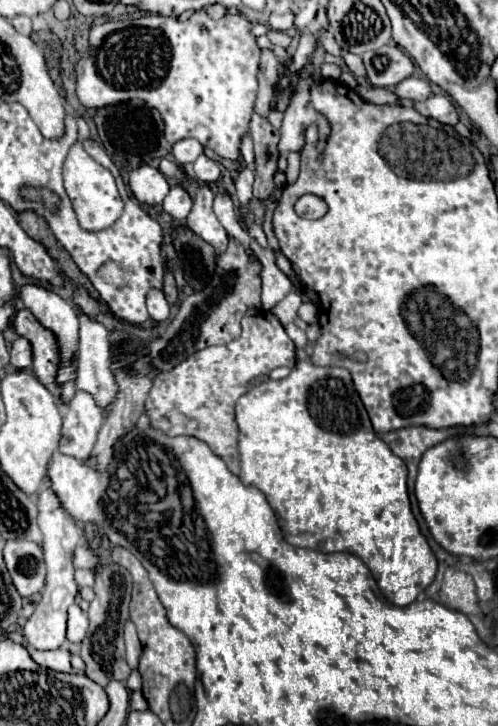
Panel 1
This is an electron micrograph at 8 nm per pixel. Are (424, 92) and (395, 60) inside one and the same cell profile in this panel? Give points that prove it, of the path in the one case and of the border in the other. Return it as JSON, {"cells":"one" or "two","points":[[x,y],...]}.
{"cells":"two","points":[[393,89],[394,86],[397,86],[400,82],[402,82],[402,80],[405,80],[406,78],[409,78],[411,75],[416,73]]}

